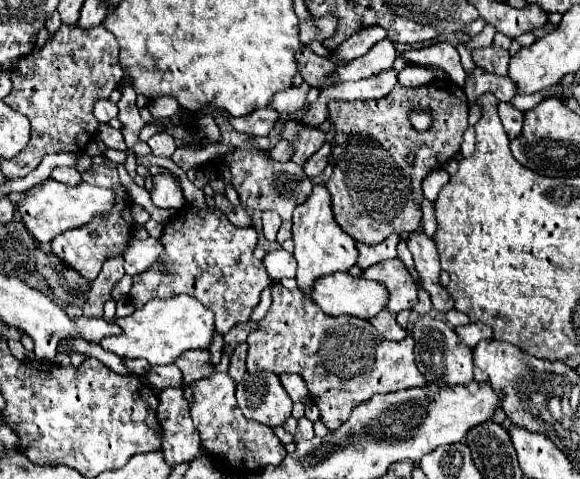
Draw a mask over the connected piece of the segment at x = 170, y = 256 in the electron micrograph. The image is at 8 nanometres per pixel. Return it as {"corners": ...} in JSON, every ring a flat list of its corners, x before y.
{"corners":[[185,204,165,222,159,242,165,248,163,256,147,272,133,276,129,302,135,308,141,308,151,298,187,294,211,308,215,314,215,332,227,334,235,324,249,320,251,310,261,300,261,292,271,286,263,262,253,258,257,246,255,228,235,228,219,208]]}

